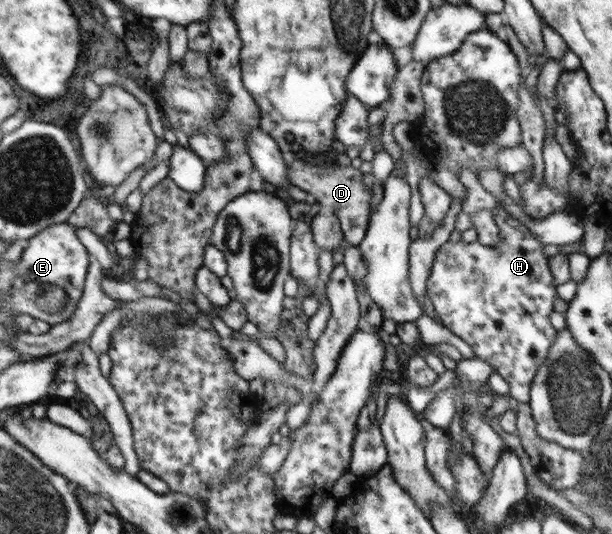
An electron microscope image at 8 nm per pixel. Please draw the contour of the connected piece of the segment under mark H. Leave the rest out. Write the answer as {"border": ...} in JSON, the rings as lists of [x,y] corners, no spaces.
{"border":[[[498,206],[492,210],[494,215],[494,223],[500,227],[500,243],[494,246],[484,246],[480,242],[464,243],[458,242],[452,244],[446,242],[436,252],[435,260],[430,272],[430,276],[426,281],[427,296],[430,300],[430,304],[434,306],[436,313],[438,314],[440,323],[446,326],[448,330],[451,330],[456,336],[459,336],[472,347],[476,358],[484,360],[486,364],[490,364],[492,368],[510,385],[510,392],[516,400],[519,402],[529,402],[530,400],[530,387],[531,382],[536,376],[538,368],[544,364],[549,353],[551,344],[555,341],[557,330],[552,326],[549,314],[554,312],[554,298],[558,296],[558,288],[553,282],[554,277],[550,273],[550,258],[544,254],[545,246],[536,241],[536,235],[529,230],[529,228],[520,222],[519,219],[512,217],[508,211]]]}

